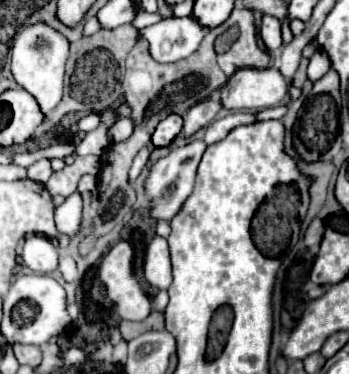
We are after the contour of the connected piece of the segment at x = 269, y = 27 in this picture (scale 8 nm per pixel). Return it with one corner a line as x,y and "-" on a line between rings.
263,17
259,33
271,53
277,53
281,49
281,21
277,21
275,17

